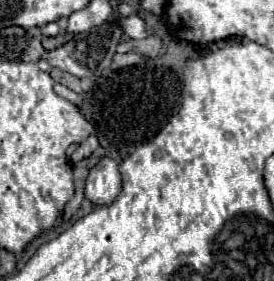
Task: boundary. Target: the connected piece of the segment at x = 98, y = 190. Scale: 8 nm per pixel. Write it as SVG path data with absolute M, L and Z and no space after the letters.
M103 158L89 170L85 184L85 198L95 206L109 206L121 192L119 164L113 158Z

